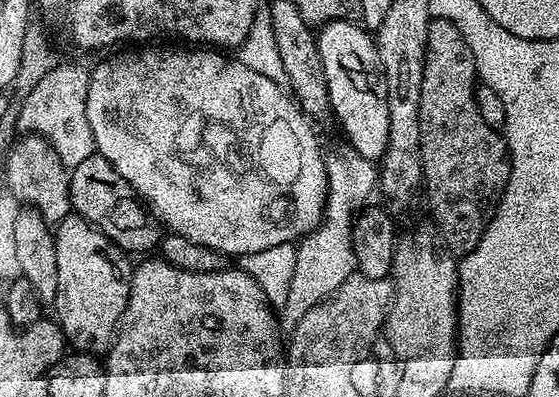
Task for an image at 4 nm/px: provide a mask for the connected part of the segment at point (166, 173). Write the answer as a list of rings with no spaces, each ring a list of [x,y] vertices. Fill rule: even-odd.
[[[144,46],[141,47],[144,48],[141,52],[128,52],[125,56],[112,56],[109,60],[102,61],[96,69],[91,69],[86,94],[86,122],[90,122],[90,134],[94,134],[96,152],[109,160],[114,170],[122,174],[122,178],[126,178],[136,195],[146,201],[149,209],[154,210],[155,219],[165,229],[168,227],[173,233],[190,238],[190,242],[210,246],[229,258],[255,254],[288,241],[296,242],[309,232],[315,231],[325,217],[324,208],[328,202],[326,156],[325,153],[320,153],[316,132],[311,128],[313,125],[300,109],[300,105],[281,85],[270,82],[270,78],[250,70],[250,66],[243,64],[239,58],[224,60],[223,51],[213,50],[208,46],[152,47],[156,46]]]

